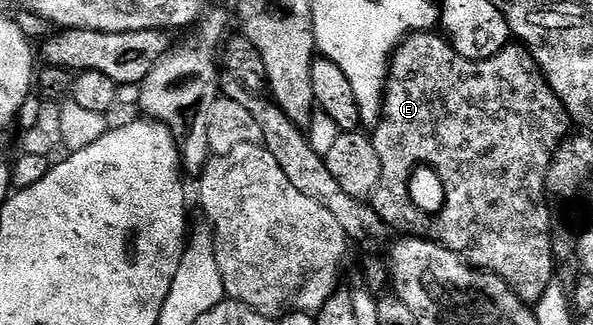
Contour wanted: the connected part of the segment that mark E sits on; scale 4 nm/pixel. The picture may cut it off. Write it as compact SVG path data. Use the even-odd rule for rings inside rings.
M429 31L427 33L412 33L404 38L396 47L391 61L388 62L388 83L384 91L384 107L375 129L371 130L370 136L374 143L374 151L382 159L382 179L376 192L370 198L370 204L374 212L384 220L389 230L401 229L399 232L413 237L429 237L437 241L439 245L445 245L450 251L454 251L465 263L473 269L482 269L486 273L493 273L501 277L514 292L528 305L535 306L542 299L546 287L554 281L554 262L552 259L552 235L554 220L552 213L548 210L549 194L546 192L548 183L548 164L552 161L552 155L565 137L569 136L570 118L566 107L558 99L558 95L552 90L540 66L532 58L532 54L520 43L509 43L498 55L494 55L485 61L467 61L452 46L451 41L445 39L439 32ZM427 167L435 171L438 179L442 179L442 187L446 191L444 209L431 217L414 207L408 190L408 180L411 179L413 171L418 168Z

